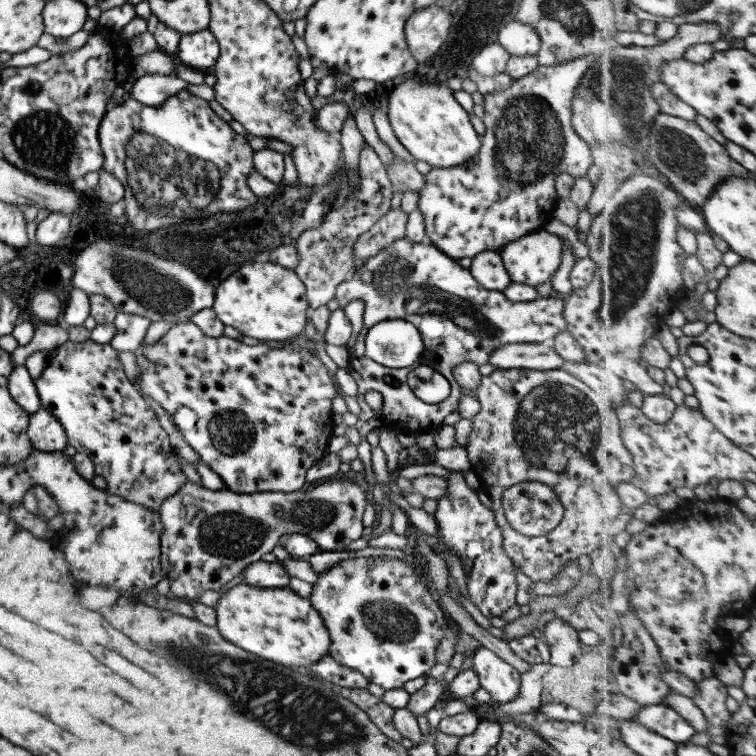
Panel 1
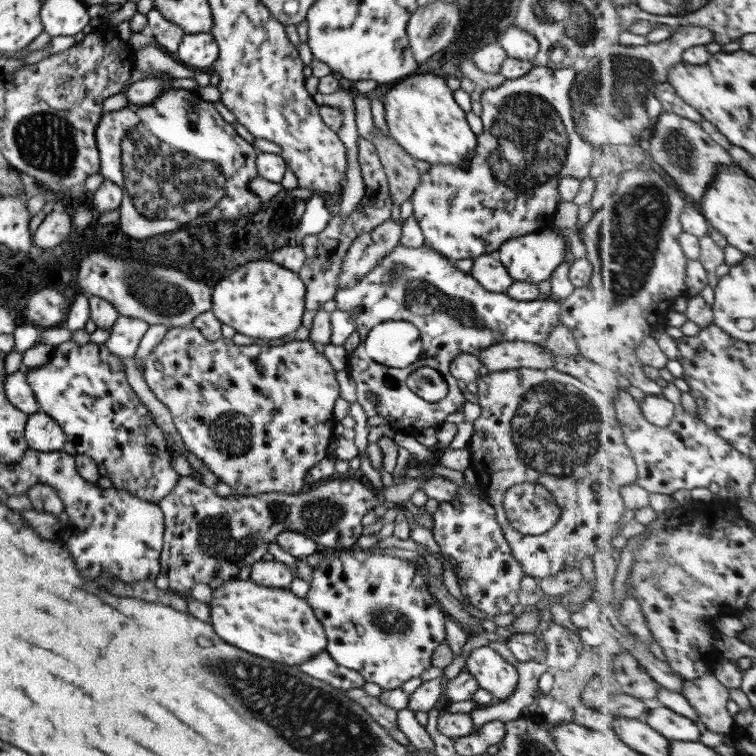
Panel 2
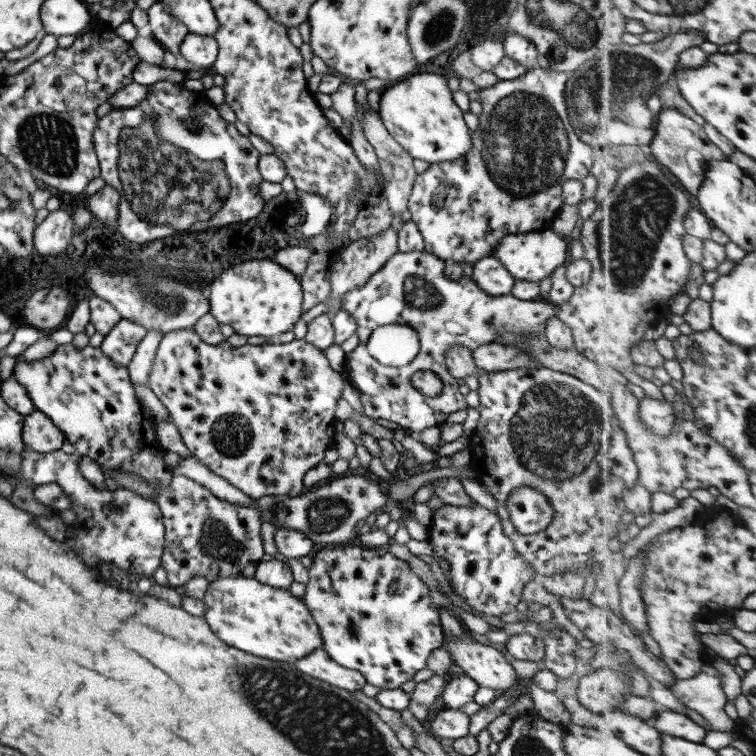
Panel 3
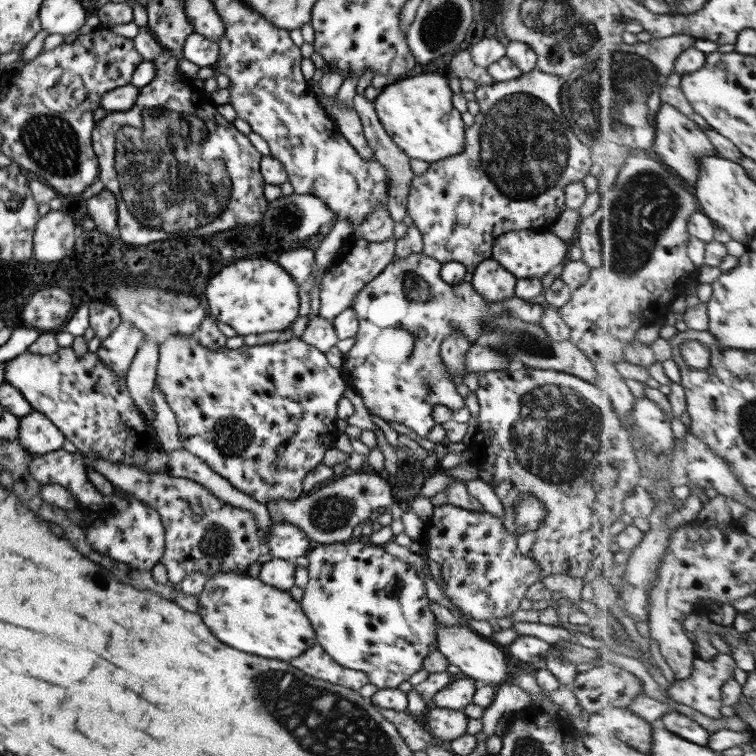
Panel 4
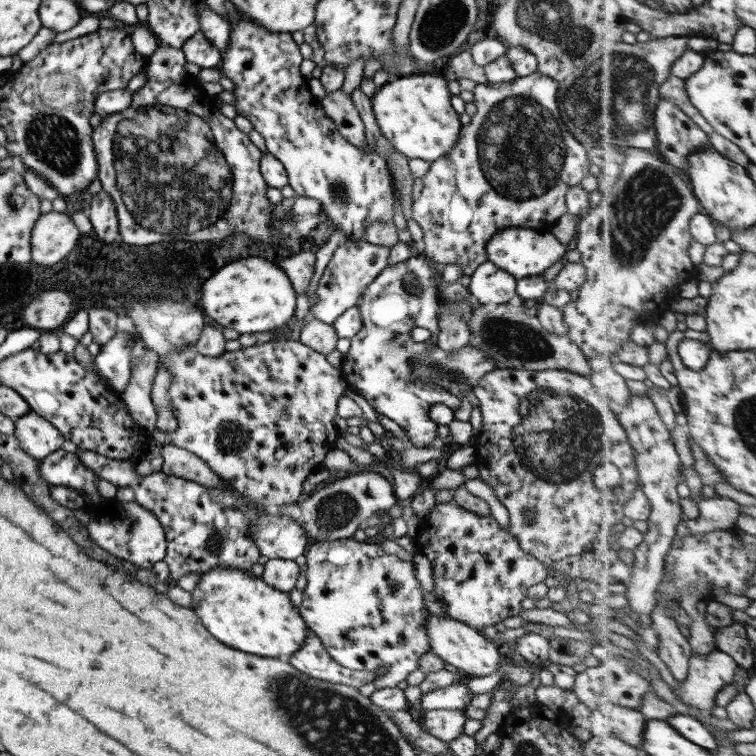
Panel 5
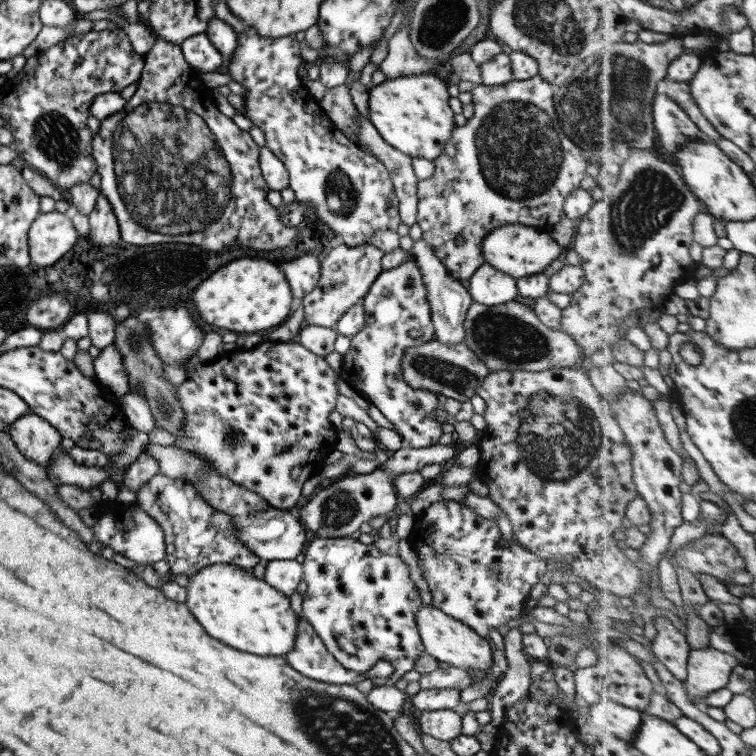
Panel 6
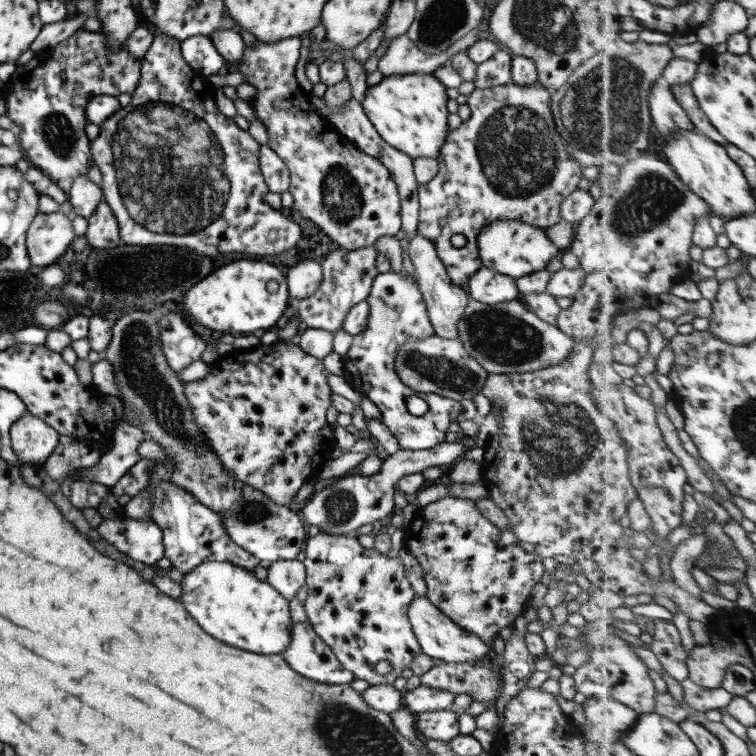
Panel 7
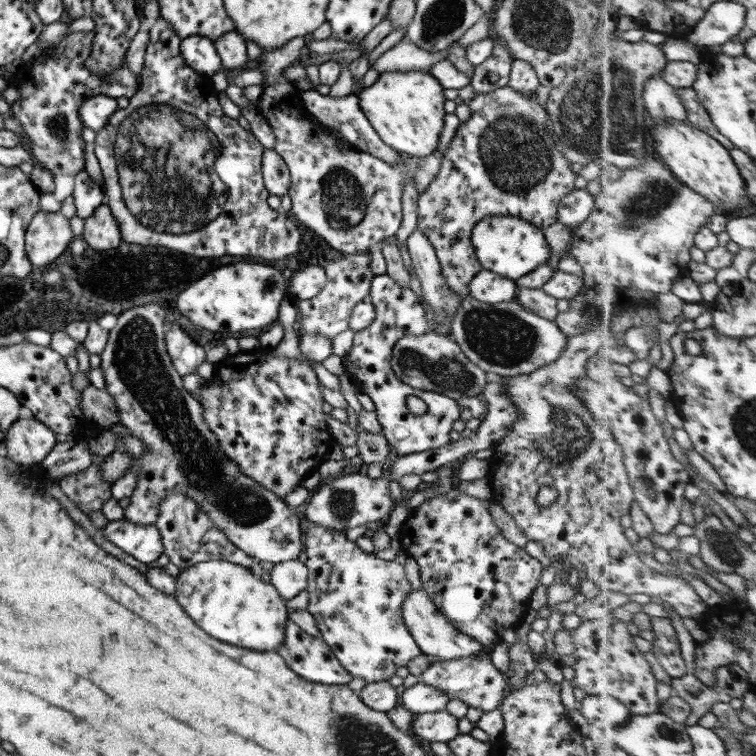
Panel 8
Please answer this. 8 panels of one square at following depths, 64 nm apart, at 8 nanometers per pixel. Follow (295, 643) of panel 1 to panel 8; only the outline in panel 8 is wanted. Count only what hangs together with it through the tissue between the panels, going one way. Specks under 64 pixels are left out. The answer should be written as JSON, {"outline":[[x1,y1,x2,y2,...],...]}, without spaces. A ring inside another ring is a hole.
{"outline":[[226,561,199,562,180,569,174,596,186,614,212,638,252,651,273,652,284,643,289,608,270,582,260,579,256,569]]}

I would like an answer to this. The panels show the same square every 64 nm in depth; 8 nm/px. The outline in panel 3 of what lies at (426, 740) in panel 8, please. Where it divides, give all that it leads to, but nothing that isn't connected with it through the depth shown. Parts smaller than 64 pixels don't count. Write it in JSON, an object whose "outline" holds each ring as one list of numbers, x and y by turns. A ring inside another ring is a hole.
{"outline":[[441,707,436,710,431,723,431,732,434,737,451,738,456,740,469,734,470,717,468,714,453,709]]}

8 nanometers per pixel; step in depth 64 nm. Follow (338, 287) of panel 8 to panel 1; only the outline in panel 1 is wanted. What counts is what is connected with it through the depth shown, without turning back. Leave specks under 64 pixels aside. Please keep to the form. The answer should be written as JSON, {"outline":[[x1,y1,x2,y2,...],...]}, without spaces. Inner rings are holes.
{"outline":[[401,206,391,208,385,217,378,219,376,225,368,233,362,234,352,249,355,258,353,272,361,269,363,264,380,250,404,238,407,220,408,216]]}

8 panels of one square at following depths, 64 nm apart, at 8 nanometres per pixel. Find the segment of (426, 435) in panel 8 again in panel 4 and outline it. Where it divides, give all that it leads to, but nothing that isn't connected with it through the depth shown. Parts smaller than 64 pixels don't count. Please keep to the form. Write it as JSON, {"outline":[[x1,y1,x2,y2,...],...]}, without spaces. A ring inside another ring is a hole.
{"outline":[[422,251,409,254,404,258,392,259,392,262,387,264,378,276,375,276,352,298,351,308,358,317,359,329,354,336,356,339,354,346,343,356,345,358,342,366,343,376,346,378,348,386,354,387,362,397,369,414,378,415,387,423,404,424,422,438,426,438,426,435,434,428,435,422,432,417,434,406,442,404,452,411,466,406,464,391,457,388,455,382,451,381,453,378,447,373,440,356,441,344,444,339,448,338,453,330,461,328,467,341,476,344,479,336,483,333,485,322,492,317,492,313,498,315,502,311,508,311,512,317,524,322,538,325,547,307,542,301,528,302,517,297,508,298,504,302,494,302,494,304,486,302,482,300,482,296,478,296,479,294,474,290,472,283,466,281,457,285,446,283,440,277,440,268,442,268,441,262],[383,328,403,328,413,334,420,332,420,330,426,330,426,337,415,339,414,350,404,362,388,363,373,353,373,342]]}

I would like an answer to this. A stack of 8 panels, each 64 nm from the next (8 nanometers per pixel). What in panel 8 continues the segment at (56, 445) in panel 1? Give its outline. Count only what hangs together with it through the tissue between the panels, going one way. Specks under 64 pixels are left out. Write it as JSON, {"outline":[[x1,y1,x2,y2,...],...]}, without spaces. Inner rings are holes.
{"outline":[[35,417,18,419,9,428,3,440,6,457,19,465,42,464,48,453,58,443,56,433]]}

